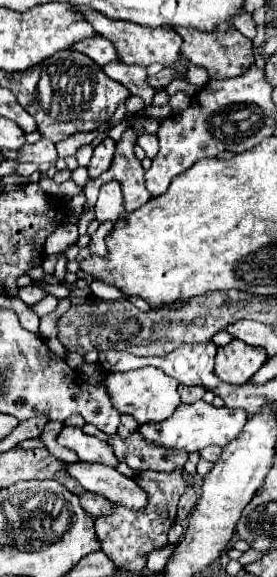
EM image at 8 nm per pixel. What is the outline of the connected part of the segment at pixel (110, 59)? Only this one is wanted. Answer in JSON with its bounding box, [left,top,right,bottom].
[72,37,118,67]

